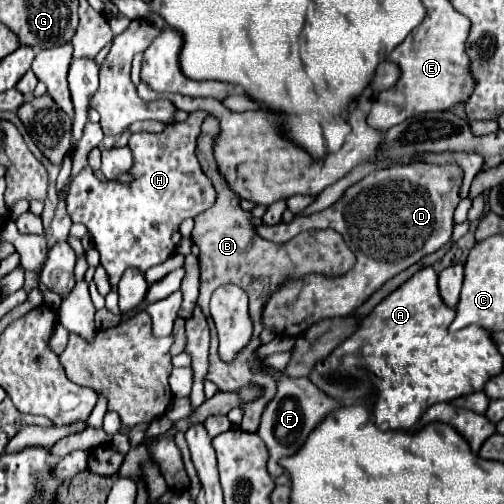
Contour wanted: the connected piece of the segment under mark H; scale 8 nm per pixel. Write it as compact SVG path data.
M198 110L184 122L170 124L160 134L138 132L128 140L134 164L128 170L134 180L122 184L118 180L98 180L90 166L86 166L70 184L66 198L66 208L72 222L80 222L88 228L94 238L94 248L100 252L100 264L108 272L112 286L118 284L120 276L128 266L136 266L146 272L150 266L162 264L174 254L172 234L178 230L182 220L198 216L208 210L216 192L212 182L200 170L196 160L196 138L200 134L200 124L208 112Z

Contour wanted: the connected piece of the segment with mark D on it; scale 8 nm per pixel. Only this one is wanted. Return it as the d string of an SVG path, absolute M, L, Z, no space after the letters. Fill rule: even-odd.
M418 162L392 166L368 174L344 192L348 194L346 226L344 198L314 216L296 216L290 224L258 224L254 230L270 242L288 242L304 230L330 226L344 236L344 242L356 254L356 264L346 272L346 278L308 274L278 286L262 310L264 328L276 328L278 332L284 332L284 336L298 336L322 318L346 316L362 306L386 280L444 246L454 232L454 210L460 202L462 178L464 172L456 164L436 166Z

